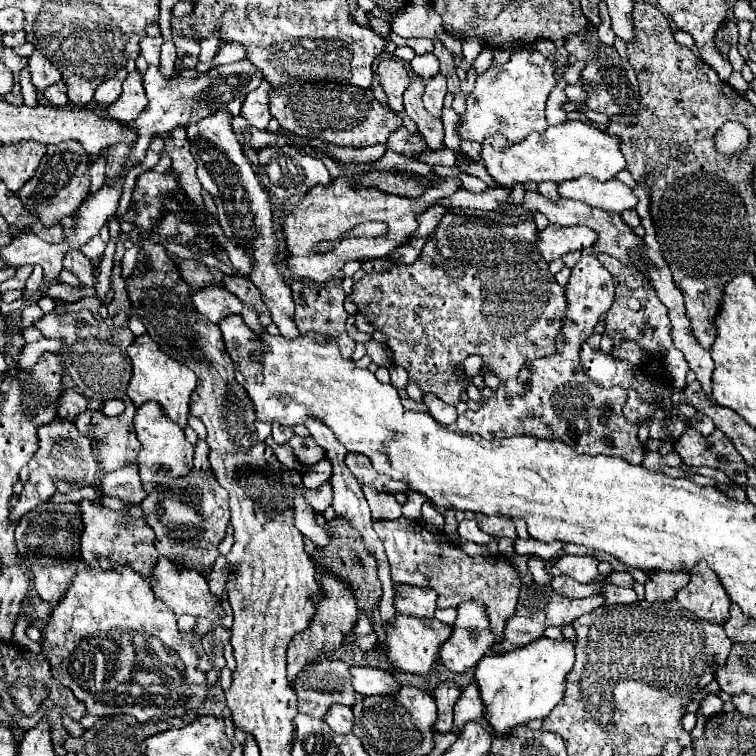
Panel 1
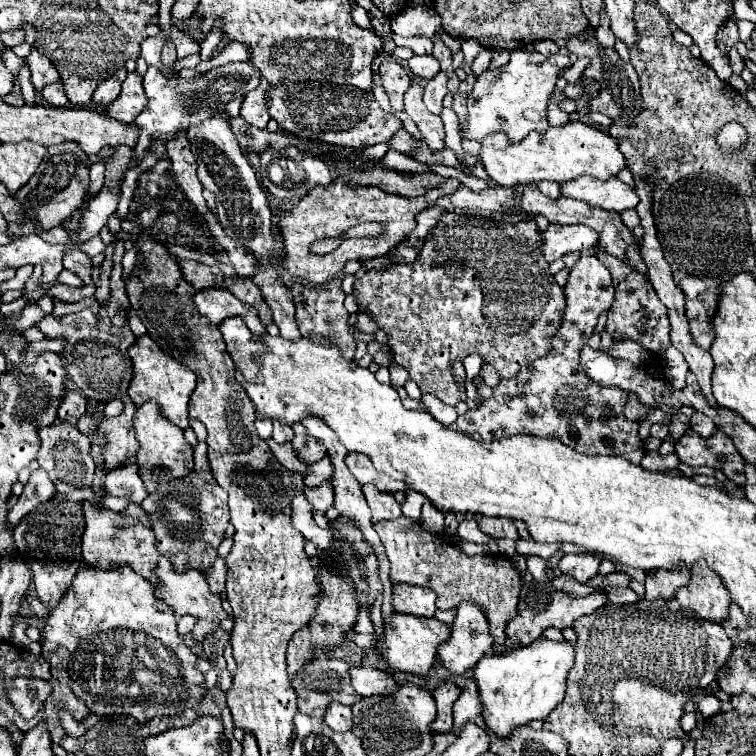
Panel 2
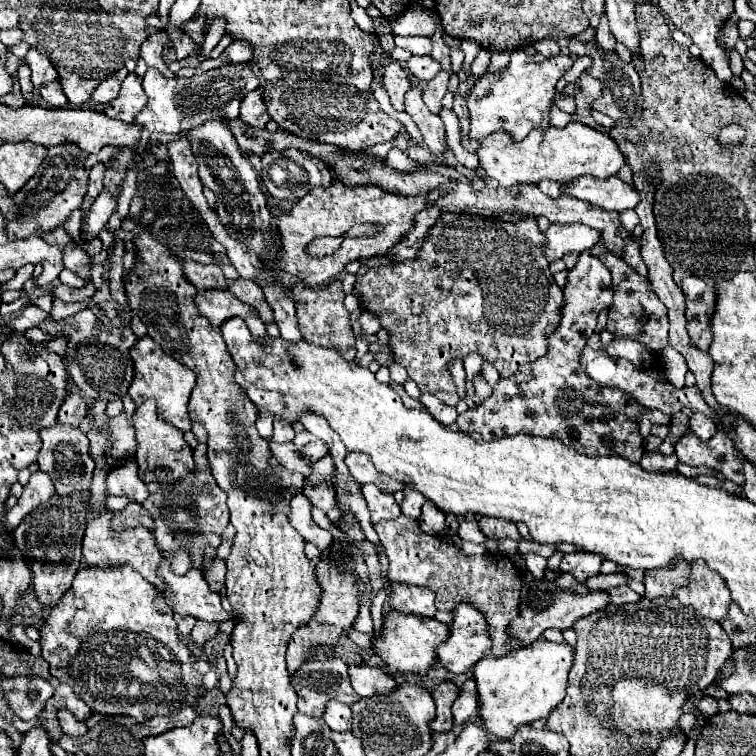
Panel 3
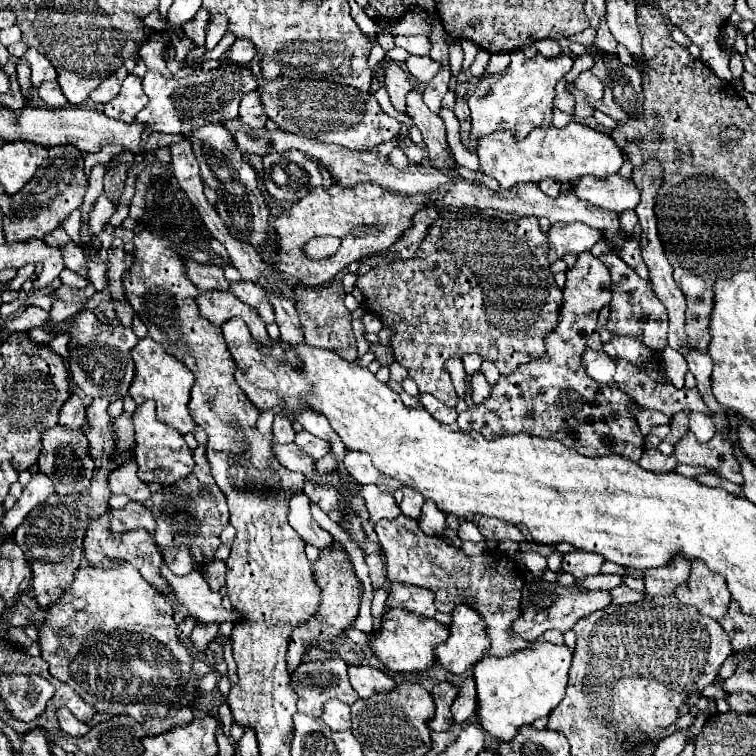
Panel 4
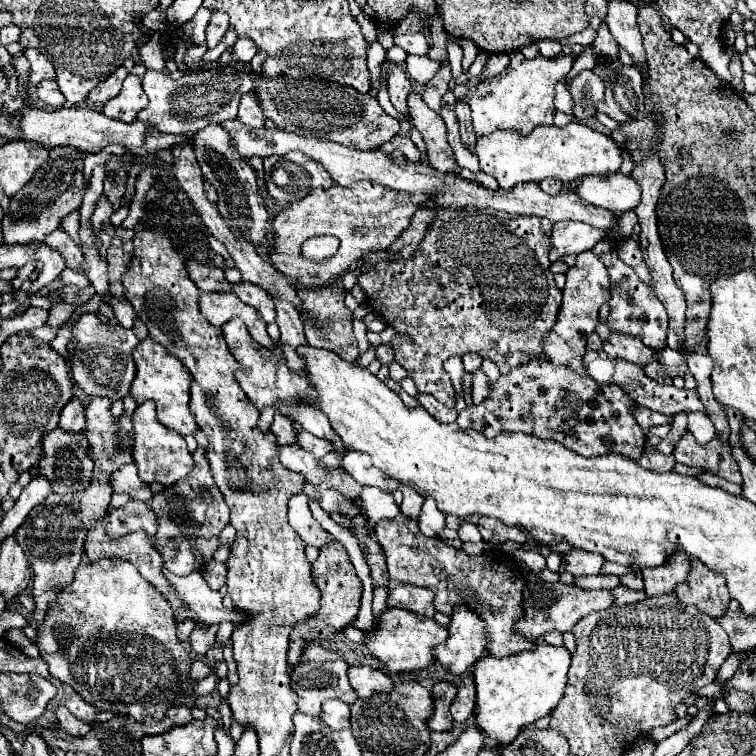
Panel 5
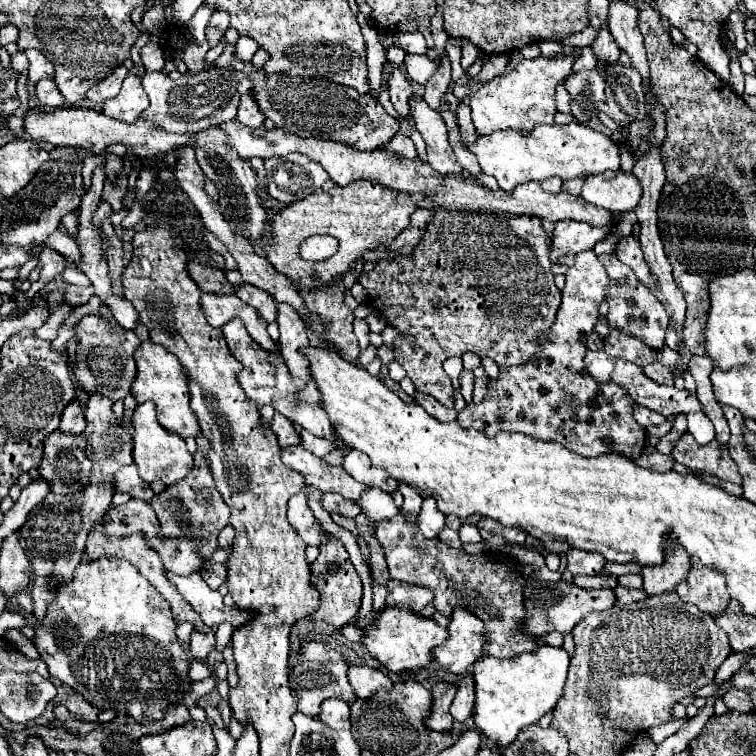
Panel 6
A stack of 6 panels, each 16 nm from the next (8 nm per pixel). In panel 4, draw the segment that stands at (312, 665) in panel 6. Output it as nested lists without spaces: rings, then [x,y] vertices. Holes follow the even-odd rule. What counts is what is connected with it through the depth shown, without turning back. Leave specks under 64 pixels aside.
[[[340,658],[324,662],[302,662],[292,674],[290,684],[298,694],[298,710],[308,716],[320,716],[326,700],[336,698],[346,704],[358,700],[348,682],[348,664]]]

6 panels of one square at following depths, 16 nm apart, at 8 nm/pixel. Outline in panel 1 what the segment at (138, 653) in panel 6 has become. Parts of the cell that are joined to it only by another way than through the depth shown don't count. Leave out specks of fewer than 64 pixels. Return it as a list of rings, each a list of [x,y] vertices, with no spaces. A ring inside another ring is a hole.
[[[122,566],[122,570],[100,570],[100,568],[88,568],[88,570],[80,570],[76,576],[74,576],[74,582],[70,584],[68,592],[64,594],[64,598],[58,602],[58,606],[52,610],[50,618],[48,618],[48,624],[46,628],[42,630],[42,654],[46,656],[46,660],[50,662],[50,668],[52,668],[52,676],[56,680],[60,680],[60,684],[68,686],[74,696],[78,700],[82,700],[86,706],[88,706],[88,712],[90,714],[96,714],[96,716],[110,716],[110,714],[130,714],[134,716],[136,720],[144,722],[144,720],[150,720],[154,716],[182,716],[186,710],[196,710],[206,694],[208,694],[208,686],[206,686],[206,676],[196,670],[196,664],[198,664],[198,654],[194,652],[194,648],[190,644],[186,644],[186,640],[182,638],[182,634],[178,632],[178,624],[176,624],[176,616],[172,612],[172,608],[168,608],[160,598],[154,596],[152,588],[150,588],[150,582],[146,578],[142,578],[138,572],[134,572],[130,566]]]

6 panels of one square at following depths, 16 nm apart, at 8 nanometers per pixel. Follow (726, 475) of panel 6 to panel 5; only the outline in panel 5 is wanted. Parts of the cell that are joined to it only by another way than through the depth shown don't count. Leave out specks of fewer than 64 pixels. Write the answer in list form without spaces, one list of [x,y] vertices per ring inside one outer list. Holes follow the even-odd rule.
[[[682,436],[674,448],[674,458],[676,462],[686,464],[690,468],[702,468],[724,480],[742,484],[740,470],[736,468],[730,456],[728,444],[722,444],[718,438],[702,446],[702,444],[696,444],[694,436]]]

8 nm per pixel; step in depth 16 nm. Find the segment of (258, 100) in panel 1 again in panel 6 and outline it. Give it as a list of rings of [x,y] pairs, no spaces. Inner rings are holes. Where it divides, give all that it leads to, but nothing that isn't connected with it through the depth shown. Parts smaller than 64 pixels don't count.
[[[244,94],[244,96],[242,96],[240,106],[238,106],[236,120],[240,120],[244,126],[250,126],[250,128],[260,128],[260,126],[262,126],[264,114],[262,114],[260,108],[256,106],[256,100],[254,100],[252,94]]]

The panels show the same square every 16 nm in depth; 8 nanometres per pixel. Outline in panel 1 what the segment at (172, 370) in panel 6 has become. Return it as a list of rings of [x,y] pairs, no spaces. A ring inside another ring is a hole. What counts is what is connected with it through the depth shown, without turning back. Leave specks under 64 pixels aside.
[[[138,336],[134,340],[134,344],[128,346],[128,356],[132,360],[132,380],[130,380],[130,386],[128,386],[128,396],[134,400],[134,406],[140,408],[144,402],[150,400],[156,400],[162,408],[162,412],[174,422],[178,424],[180,428],[186,428],[188,426],[188,404],[190,404],[190,394],[192,394],[192,388],[196,386],[196,374],[172,360],[168,354],[162,352],[162,348],[148,336]]]

